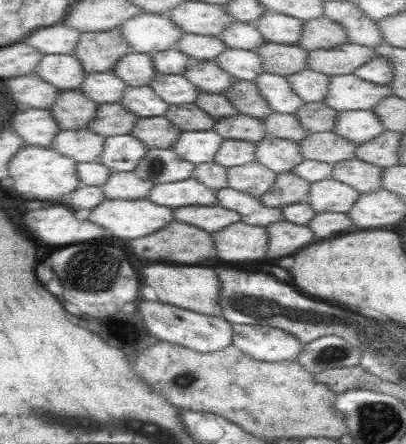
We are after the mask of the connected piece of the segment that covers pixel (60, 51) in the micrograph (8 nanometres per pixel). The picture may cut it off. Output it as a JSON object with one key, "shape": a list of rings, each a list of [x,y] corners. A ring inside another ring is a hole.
{"shape":[[[56,24],[50,27],[42,27],[26,35],[22,41],[24,44],[44,55],[69,55],[80,37],[80,32],[74,32],[70,28]]]}

